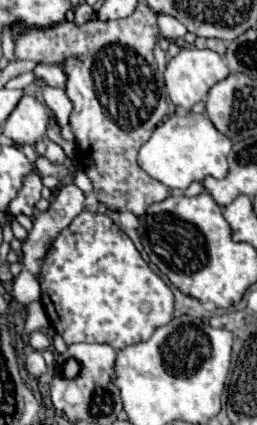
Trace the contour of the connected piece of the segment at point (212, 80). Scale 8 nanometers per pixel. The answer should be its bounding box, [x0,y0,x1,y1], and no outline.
[164,47,230,109]

